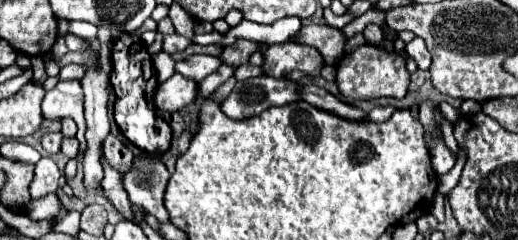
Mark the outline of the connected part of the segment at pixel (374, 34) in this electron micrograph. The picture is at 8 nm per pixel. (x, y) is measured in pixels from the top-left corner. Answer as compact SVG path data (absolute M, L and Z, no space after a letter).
M369 24L363 31L366 43L371 45L379 45L383 40L382 29L377 24Z

